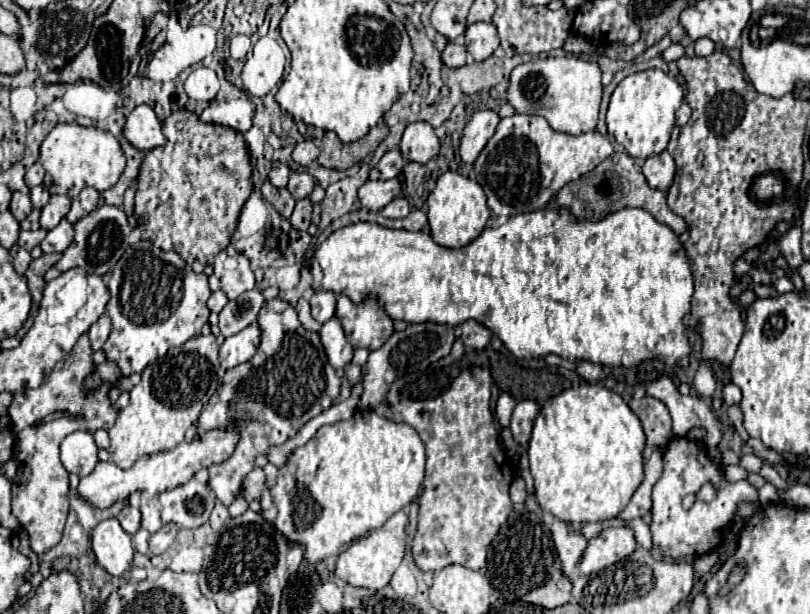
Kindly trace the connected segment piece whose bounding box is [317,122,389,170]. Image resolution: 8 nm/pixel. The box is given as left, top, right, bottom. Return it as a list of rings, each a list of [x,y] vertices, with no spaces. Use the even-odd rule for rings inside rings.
[[[379,122],[365,138],[351,144],[343,144],[335,132],[325,132],[321,140],[321,156],[317,162],[325,168],[347,170],[359,164],[367,154],[371,154],[379,146],[379,142],[385,140],[387,134],[389,134],[389,128],[383,122]]]

